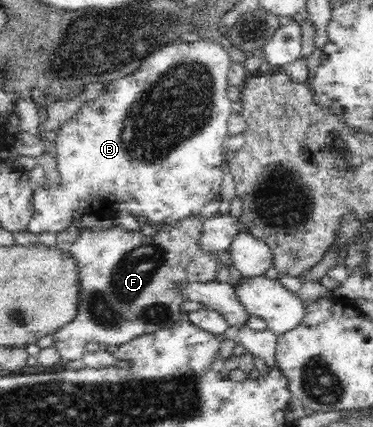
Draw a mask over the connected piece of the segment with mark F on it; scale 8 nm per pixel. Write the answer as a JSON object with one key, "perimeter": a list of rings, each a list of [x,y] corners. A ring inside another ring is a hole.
{"perimeter":[[[201,215],[188,216],[175,224],[165,224],[152,237],[146,237],[138,231],[127,231],[116,224],[110,229],[80,226],[80,233],[70,252],[77,261],[81,277],[81,301],[72,323],[54,335],[54,345],[60,352],[59,362],[65,365],[68,361],[82,359],[84,345],[89,341],[120,347],[139,336],[168,330],[176,321],[183,319],[185,315],[182,313],[182,305],[189,299],[181,290],[186,285],[217,281],[218,271],[223,265],[220,253],[202,248],[203,220]]]}

